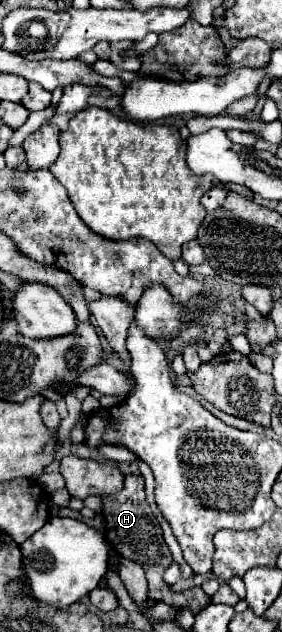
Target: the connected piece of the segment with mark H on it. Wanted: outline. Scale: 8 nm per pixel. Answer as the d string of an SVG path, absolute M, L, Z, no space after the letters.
M128 474L124 476L124 488L118 494L110 494L110 496L102 496L104 502L104 522L106 522L106 540L114 544L116 552L122 554L124 558L138 562L144 572L146 572L146 580L148 580L148 600L152 602L166 602L178 610L182 608L190 608L192 614L198 614L204 606L208 606L212 602L212 598L200 588L192 588L186 592L172 592L170 584L164 582L162 574L164 570L170 566L172 560L172 552L168 548L168 544L162 538L162 528L156 520L156 516L152 514L150 506L146 502L140 502L138 496L144 496L144 480L138 474Z

